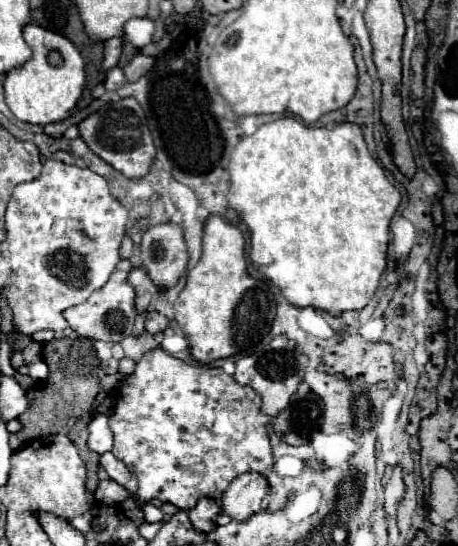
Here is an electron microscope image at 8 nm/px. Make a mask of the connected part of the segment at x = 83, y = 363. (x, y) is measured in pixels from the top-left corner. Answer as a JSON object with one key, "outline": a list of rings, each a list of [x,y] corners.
{"outline":[[[54,338],[44,344],[42,348],[42,360],[48,366],[48,378],[44,382],[44,388],[32,388],[28,390],[30,406],[24,414],[18,416],[22,430],[18,432],[20,440],[30,442],[36,436],[46,434],[66,434],[76,442],[82,450],[82,454],[88,454],[90,458],[84,458],[88,466],[88,482],[86,486],[94,492],[98,486],[98,454],[88,450],[86,446],[86,426],[92,418],[90,408],[94,404],[94,398],[100,390],[98,386],[98,356],[92,346],[92,340],[88,338]]]}

